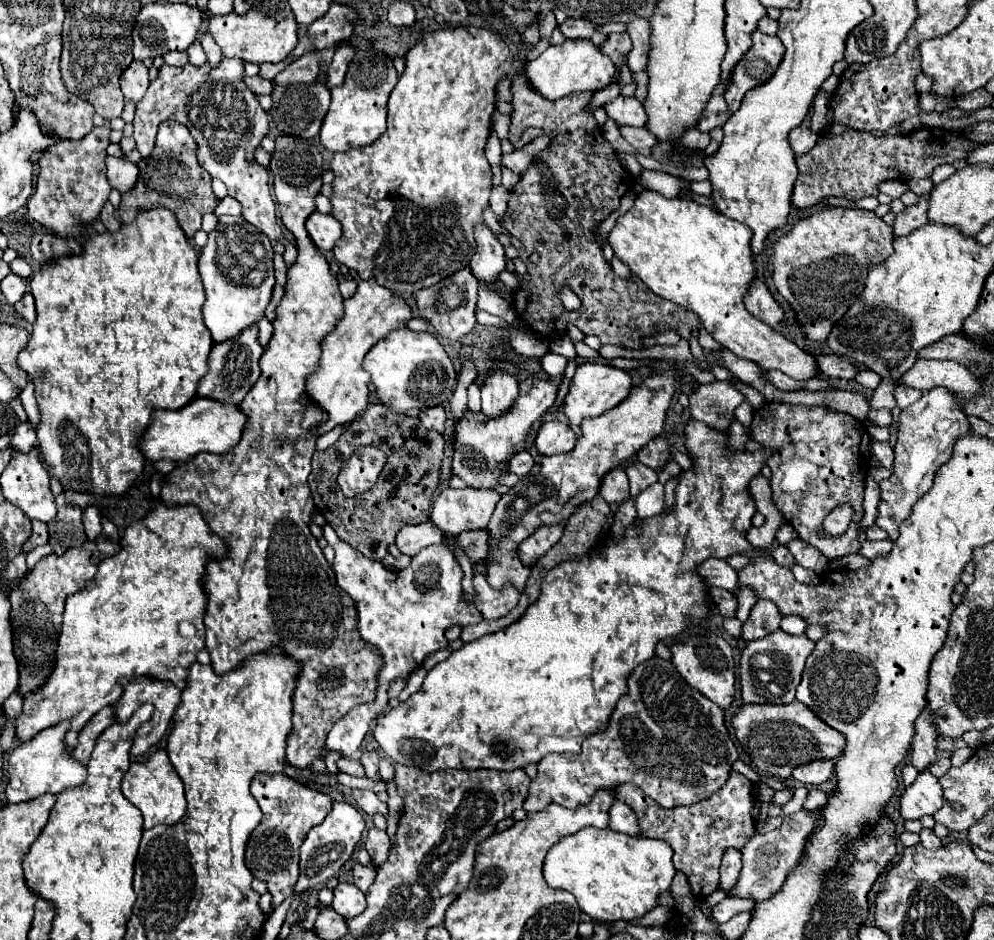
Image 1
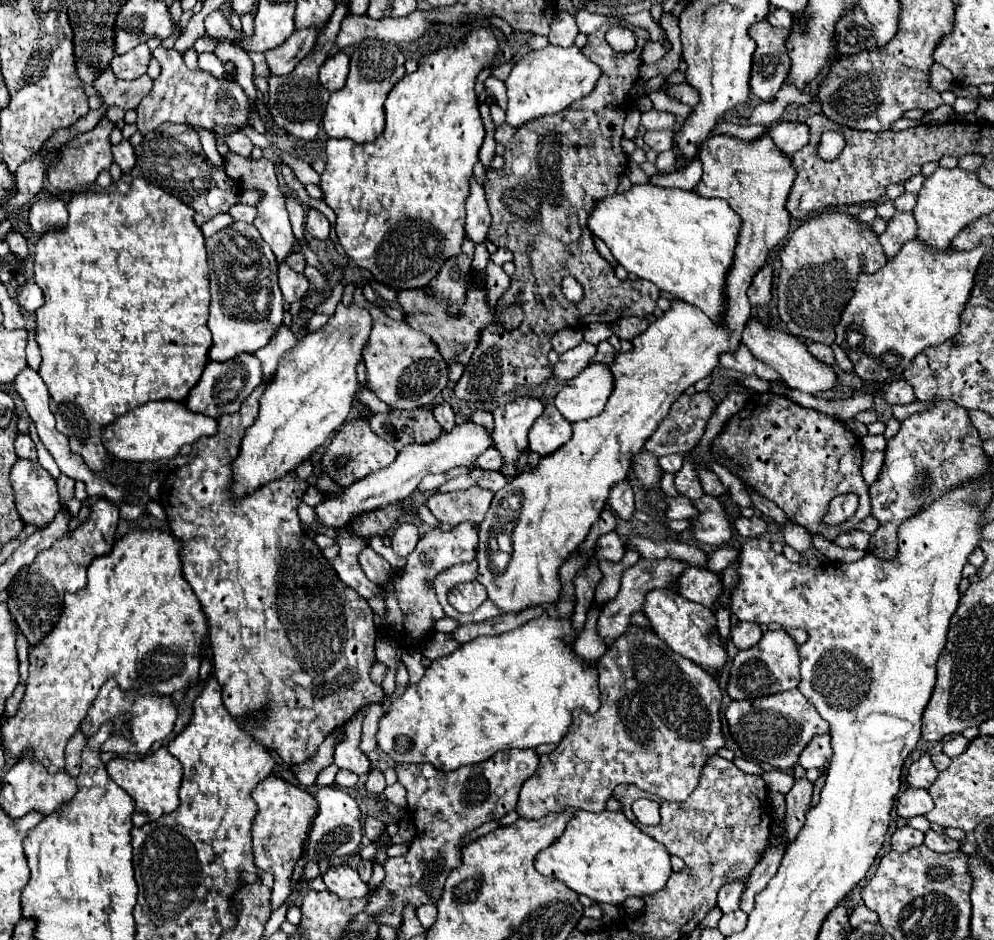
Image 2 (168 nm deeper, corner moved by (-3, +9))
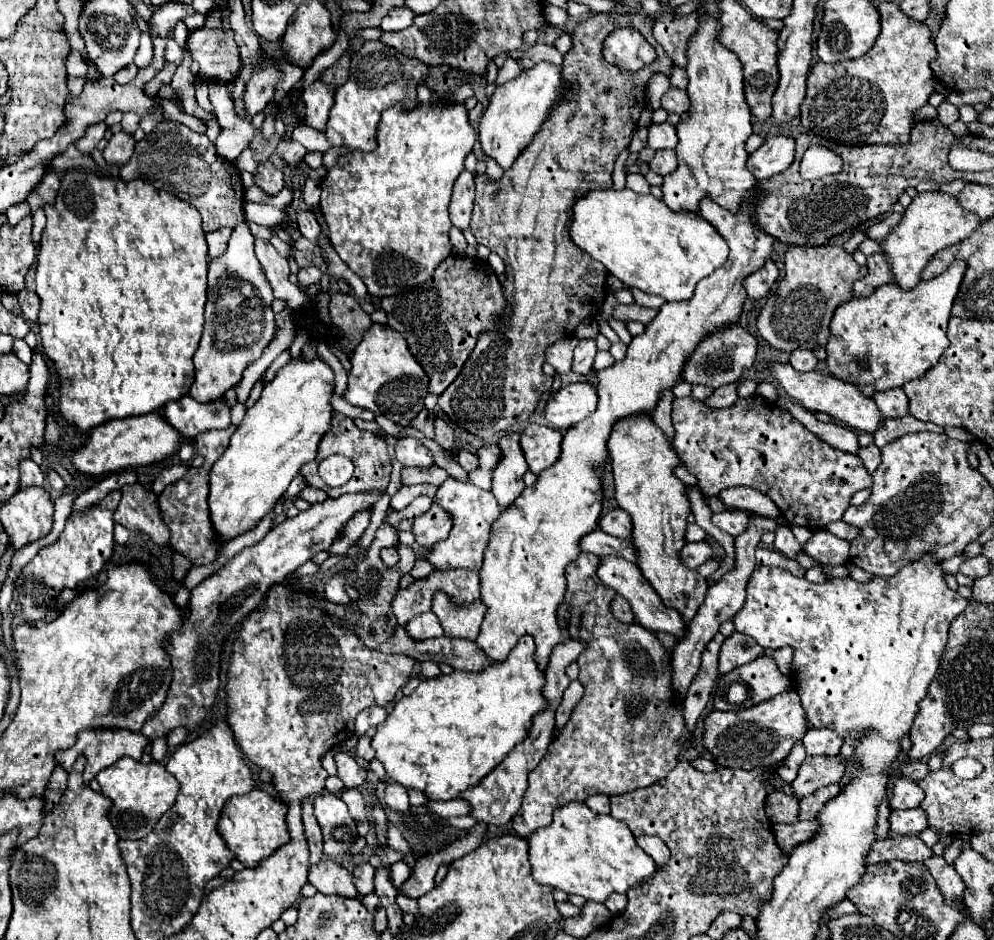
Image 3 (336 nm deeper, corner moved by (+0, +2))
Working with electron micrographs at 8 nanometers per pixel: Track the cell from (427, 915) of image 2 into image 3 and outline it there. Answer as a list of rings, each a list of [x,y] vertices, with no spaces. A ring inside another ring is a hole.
[[[399,891],[399,895],[397,895],[397,905],[399,905],[401,911],[405,911],[405,913],[411,913],[411,915],[417,915],[417,913],[419,913],[417,901],[411,899],[411,897],[407,897],[407,895],[401,893],[401,891]]]

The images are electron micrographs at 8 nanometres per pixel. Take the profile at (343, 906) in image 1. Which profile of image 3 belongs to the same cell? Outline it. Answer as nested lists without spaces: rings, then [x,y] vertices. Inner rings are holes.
[[[321,859],[317,865],[309,867],[309,883],[325,895],[341,895],[341,897],[357,897],[357,889],[353,885],[353,875],[335,863],[333,859]]]

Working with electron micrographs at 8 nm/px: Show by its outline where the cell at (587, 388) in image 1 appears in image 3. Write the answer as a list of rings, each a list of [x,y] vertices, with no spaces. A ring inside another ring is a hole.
[[[569,383],[561,387],[553,399],[547,399],[545,405],[545,419],[549,425],[567,431],[575,423],[583,421],[587,415],[591,415],[597,409],[597,391],[585,383]]]

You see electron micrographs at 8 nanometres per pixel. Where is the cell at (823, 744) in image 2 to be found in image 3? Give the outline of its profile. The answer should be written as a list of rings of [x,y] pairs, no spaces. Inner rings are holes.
[[[811,727],[803,737],[803,745],[807,749],[807,755],[837,755],[843,741],[829,727],[823,729]]]

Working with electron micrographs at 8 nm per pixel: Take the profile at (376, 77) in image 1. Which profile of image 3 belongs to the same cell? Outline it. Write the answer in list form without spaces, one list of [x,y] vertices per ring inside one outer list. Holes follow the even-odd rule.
[[[365,41],[361,49],[351,55],[349,81],[335,91],[335,105],[331,107],[325,131],[329,143],[353,151],[375,151],[375,131],[381,121],[381,113],[393,107],[397,101],[403,101],[407,109],[419,105],[417,85],[425,83],[427,77],[429,77],[429,67],[423,61],[405,57],[381,41]]]

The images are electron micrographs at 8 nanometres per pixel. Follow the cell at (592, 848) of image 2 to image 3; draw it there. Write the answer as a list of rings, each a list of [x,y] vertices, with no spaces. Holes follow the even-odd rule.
[[[571,801],[555,809],[551,825],[533,831],[527,843],[535,881],[597,903],[603,903],[611,893],[627,893],[629,887],[639,885],[657,871],[655,861],[635,843],[623,821],[599,815],[585,803]]]

